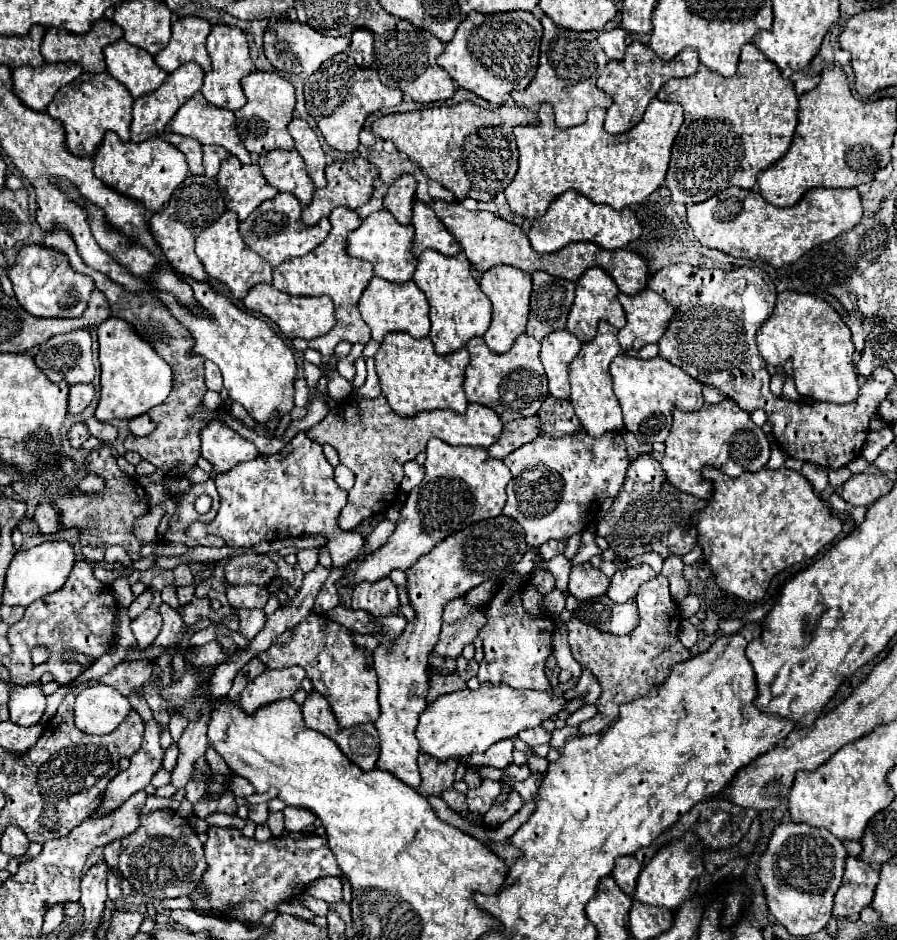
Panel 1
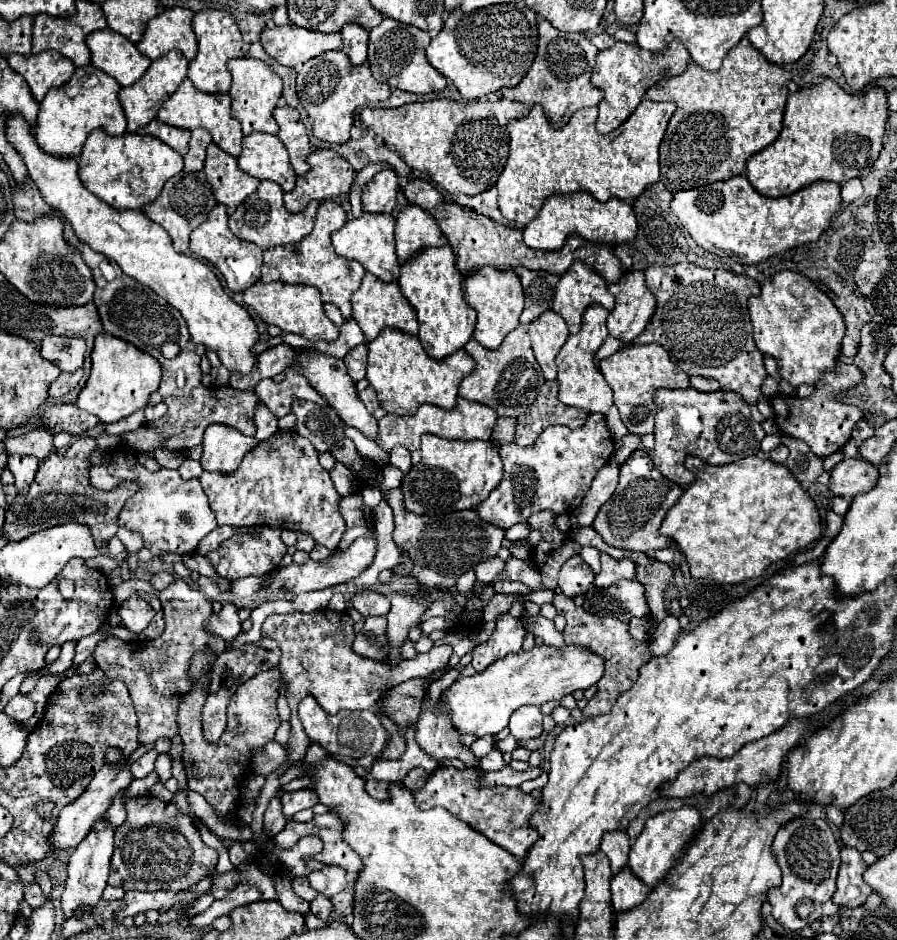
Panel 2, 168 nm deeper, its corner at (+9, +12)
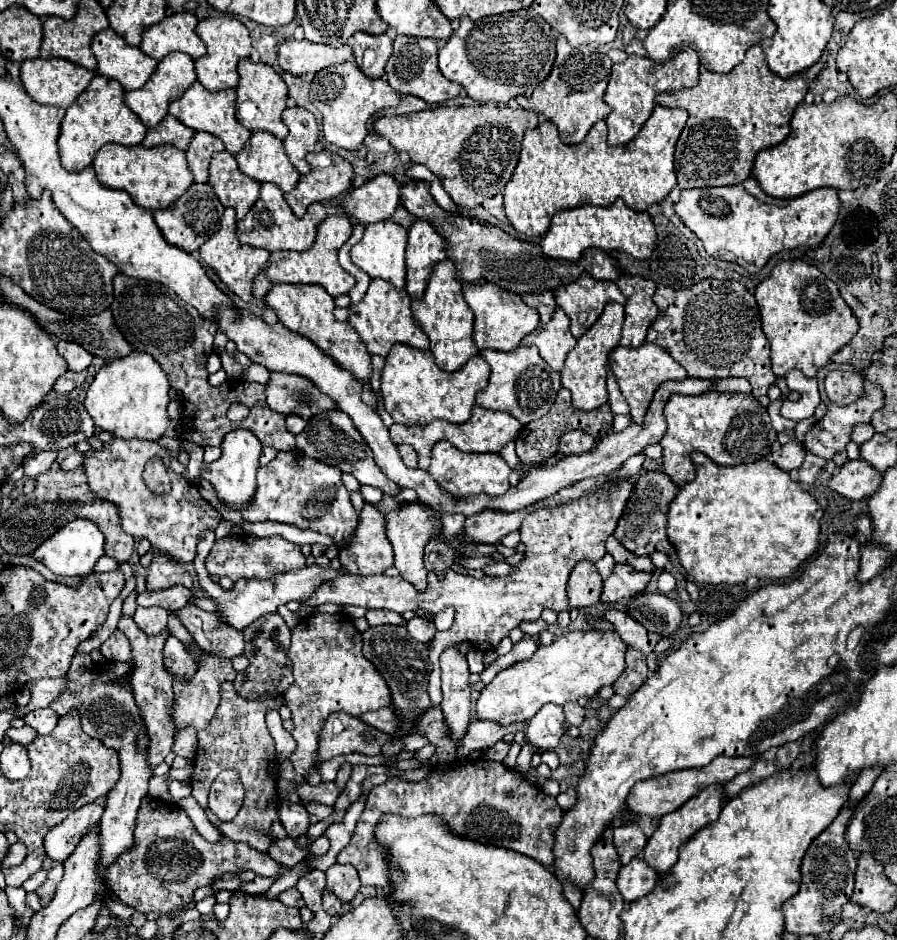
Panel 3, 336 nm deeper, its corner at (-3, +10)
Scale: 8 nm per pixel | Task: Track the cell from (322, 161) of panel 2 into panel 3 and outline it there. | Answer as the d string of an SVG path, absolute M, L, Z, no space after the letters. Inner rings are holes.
M329 150L305 156L311 172L299 178L299 184L285 194L287 204L295 216L303 216L307 206L313 202L323 202L341 196L351 188L353 166L339 154Z

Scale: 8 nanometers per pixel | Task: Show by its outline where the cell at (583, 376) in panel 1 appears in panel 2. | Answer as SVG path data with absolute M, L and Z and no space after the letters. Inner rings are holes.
M591 304L583 316L583 326L577 334L569 336L567 342L563 344L561 352L557 354L557 382L559 382L559 400L567 406L585 410L589 414L599 412L599 414L607 414L609 408L613 406L613 392L609 388L609 384L605 382L603 374L599 372L599 368L595 366L595 354L601 348L601 344L605 342L607 334L607 316L609 312L599 306L599 304Z

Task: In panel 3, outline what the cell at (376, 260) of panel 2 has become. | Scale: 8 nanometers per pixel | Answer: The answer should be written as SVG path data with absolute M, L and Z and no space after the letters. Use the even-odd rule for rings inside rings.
M391 220L367 224L363 238L349 252L351 262L363 272L367 272L371 278L383 278L399 290L405 286L405 244L407 244L407 230L403 226Z

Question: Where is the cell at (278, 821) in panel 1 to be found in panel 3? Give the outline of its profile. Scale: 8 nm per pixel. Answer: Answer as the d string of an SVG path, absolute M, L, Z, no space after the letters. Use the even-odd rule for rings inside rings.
M287 802L279 804L279 820L283 822L283 826L291 838L303 836L311 824L309 812L301 804L287 804Z

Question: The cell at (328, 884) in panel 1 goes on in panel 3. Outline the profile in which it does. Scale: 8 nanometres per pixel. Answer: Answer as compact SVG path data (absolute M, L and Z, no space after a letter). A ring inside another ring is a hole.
M333 864L327 870L327 888L341 902L351 902L361 888L357 870L353 866L347 866L347 864Z

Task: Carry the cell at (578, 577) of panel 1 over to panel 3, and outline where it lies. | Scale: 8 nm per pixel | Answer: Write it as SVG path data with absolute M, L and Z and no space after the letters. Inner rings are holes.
M579 562L567 582L567 598L571 608L587 608L599 604L603 580L593 562Z

